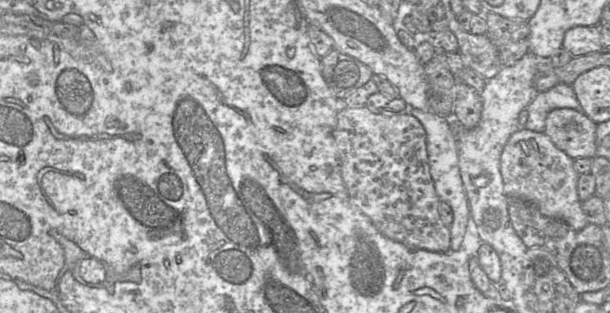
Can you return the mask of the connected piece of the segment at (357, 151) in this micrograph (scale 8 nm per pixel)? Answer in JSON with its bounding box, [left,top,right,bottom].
[332,106,451,253]

